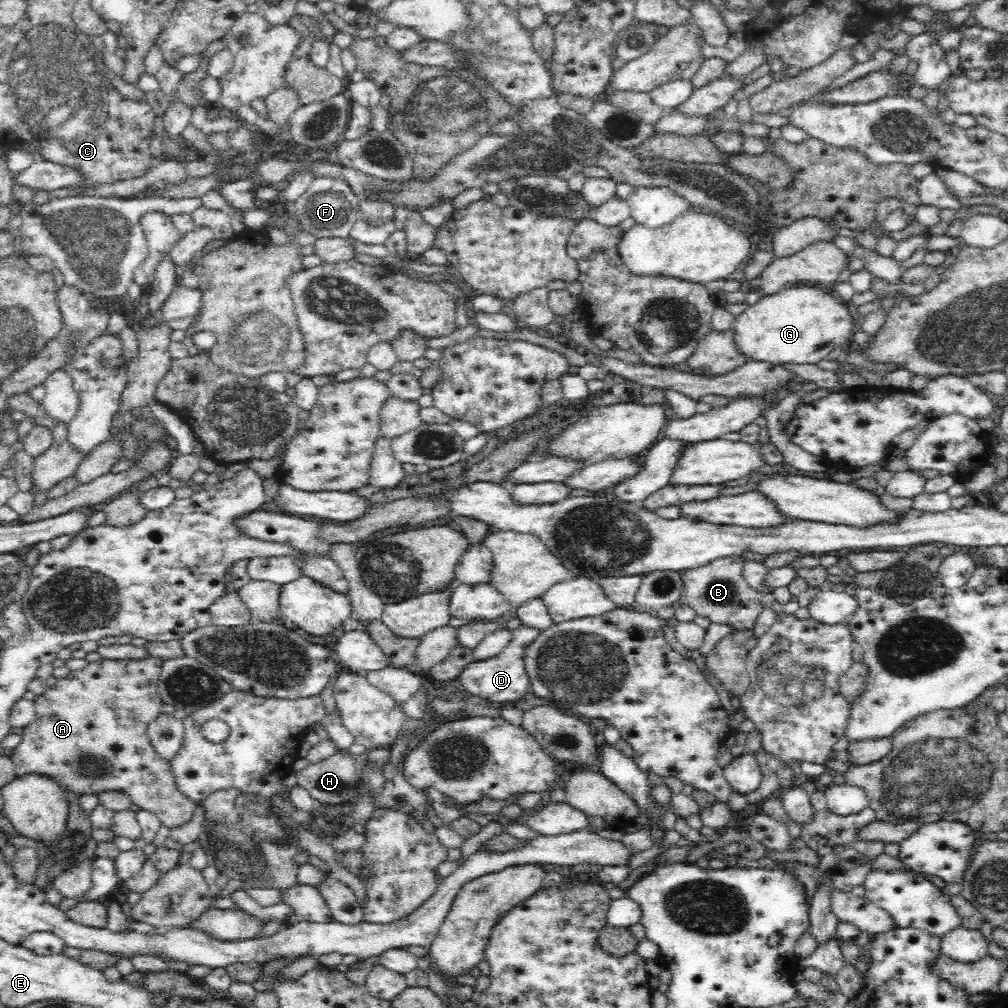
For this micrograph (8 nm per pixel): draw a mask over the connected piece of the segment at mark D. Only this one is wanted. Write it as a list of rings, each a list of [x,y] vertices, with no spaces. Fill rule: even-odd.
[[[520,625],[512,630],[512,637],[506,648],[498,653],[496,657],[490,658],[481,663],[468,664],[460,674],[462,686],[469,690],[476,697],[489,701],[490,705],[496,706],[507,702],[520,700],[530,686],[530,677],[526,675],[525,652],[529,644],[538,636],[539,630],[536,628]]]

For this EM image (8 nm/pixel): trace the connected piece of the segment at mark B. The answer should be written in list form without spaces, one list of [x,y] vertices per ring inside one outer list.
[[[724,557],[695,569],[679,571],[687,605],[698,616],[706,616],[714,624],[730,624],[736,631],[752,629],[758,614],[762,612],[762,595],[746,582],[742,574],[742,562],[742,558]]]

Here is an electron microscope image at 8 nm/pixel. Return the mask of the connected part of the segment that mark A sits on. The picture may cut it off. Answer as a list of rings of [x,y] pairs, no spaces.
[[[157,657],[145,658],[144,660],[107,660],[102,659],[98,662],[89,663],[86,668],[82,668],[80,671],[71,671],[66,678],[58,679],[56,684],[48,687],[48,690],[41,696],[37,696],[33,701],[35,705],[35,720],[26,726],[23,730],[20,730],[22,736],[22,742],[12,751],[11,759],[15,766],[15,773],[18,777],[25,774],[39,774],[48,776],[56,781],[56,784],[60,786],[64,792],[70,791],[77,795],[98,795],[102,792],[122,792],[126,794],[131,803],[138,805],[140,809],[146,810],[156,814],[160,819],[161,824],[166,828],[174,828],[176,826],[182,826],[186,822],[192,820],[192,814],[196,812],[197,804],[190,801],[190,798],[186,797],[181,790],[178,789],[177,782],[174,780],[173,773],[171,772],[171,763],[162,759],[158,753],[154,750],[154,746],[150,743],[147,736],[147,729],[151,721],[154,721],[160,714],[162,714],[162,698],[157,692],[158,682],[160,681],[163,660]]]

